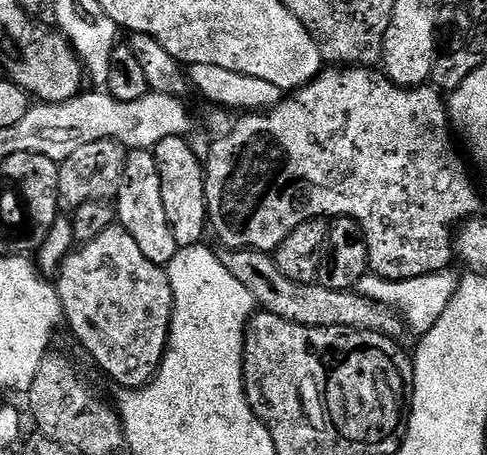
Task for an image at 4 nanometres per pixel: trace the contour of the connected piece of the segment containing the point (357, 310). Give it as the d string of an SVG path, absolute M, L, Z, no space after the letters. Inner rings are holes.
M264 251L221 252L224 269L252 293L255 304L261 310L280 317L286 323L295 323L305 327L354 327L357 331L375 331L381 335L398 337L404 331L404 324L395 312L381 307L357 295L354 291L333 291L318 286L317 282L297 283L288 281L284 273L274 263L273 254Z

